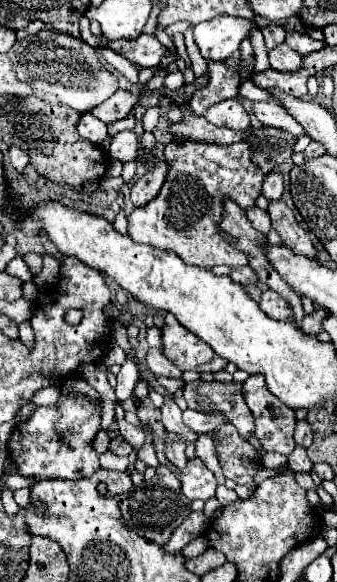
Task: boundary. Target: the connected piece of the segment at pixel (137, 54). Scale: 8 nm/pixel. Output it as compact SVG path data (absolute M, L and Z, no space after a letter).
M85 16L81 18L81 38L93 48L111 48L119 56L142 68L159 66L167 50L153 34L143 33L137 40L107 40L105 36L93 36L89 30L89 20Z

